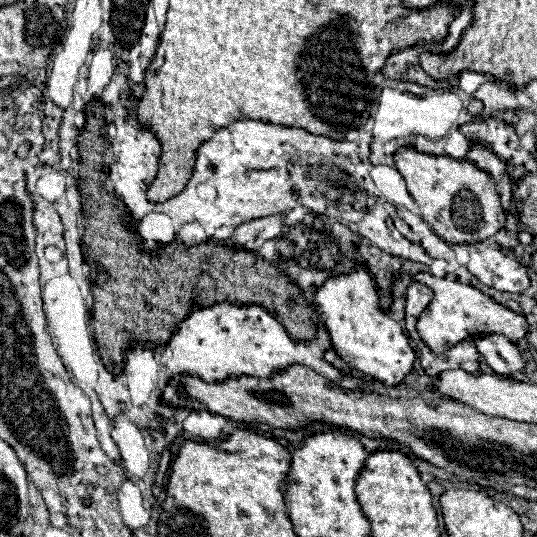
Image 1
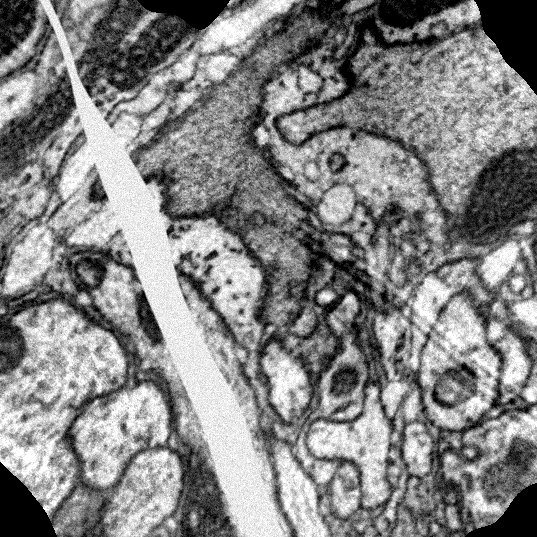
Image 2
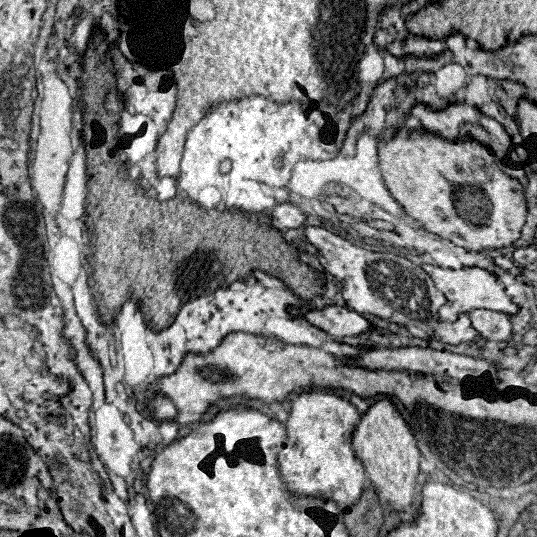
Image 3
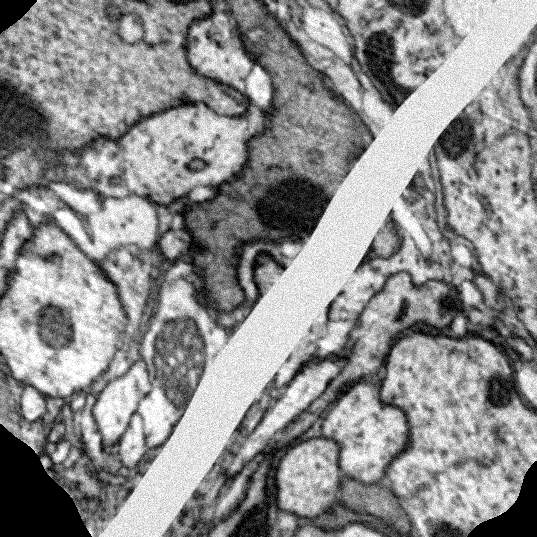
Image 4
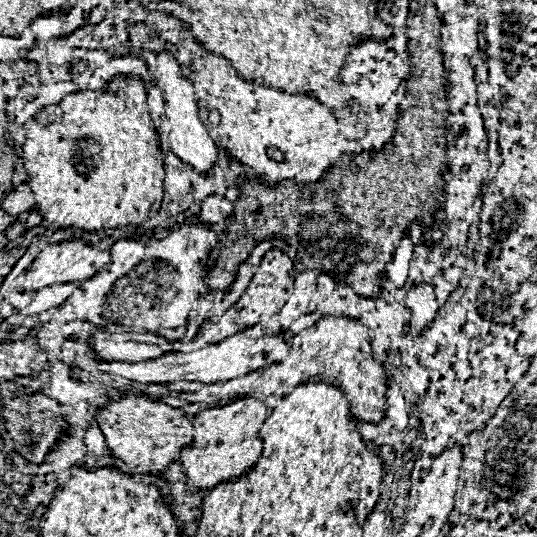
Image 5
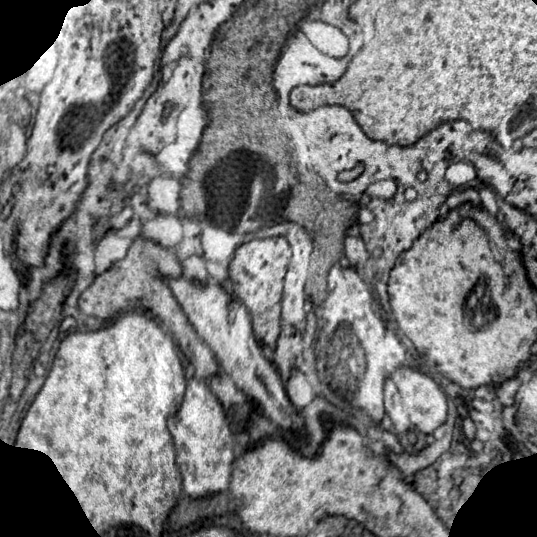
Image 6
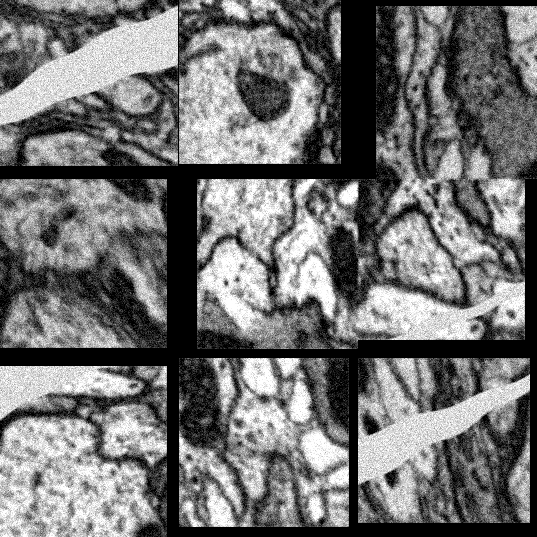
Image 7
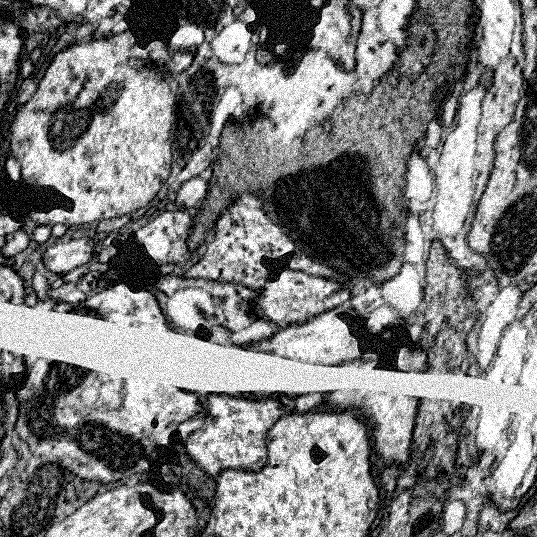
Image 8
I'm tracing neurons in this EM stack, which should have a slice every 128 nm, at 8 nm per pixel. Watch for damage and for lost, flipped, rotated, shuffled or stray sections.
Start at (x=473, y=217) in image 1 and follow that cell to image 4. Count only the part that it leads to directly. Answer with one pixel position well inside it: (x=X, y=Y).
(x=59, y=322)

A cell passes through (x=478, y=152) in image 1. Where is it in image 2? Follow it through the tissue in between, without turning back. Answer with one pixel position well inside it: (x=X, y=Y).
(x=513, y=348)

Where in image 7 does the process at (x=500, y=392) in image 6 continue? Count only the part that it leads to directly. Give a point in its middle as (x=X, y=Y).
(x=325, y=156)

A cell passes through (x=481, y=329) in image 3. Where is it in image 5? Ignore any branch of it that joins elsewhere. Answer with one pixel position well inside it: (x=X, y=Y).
(x=45, y=300)

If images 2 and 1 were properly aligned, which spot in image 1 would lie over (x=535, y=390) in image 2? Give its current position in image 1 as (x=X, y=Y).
(x=517, y=136)

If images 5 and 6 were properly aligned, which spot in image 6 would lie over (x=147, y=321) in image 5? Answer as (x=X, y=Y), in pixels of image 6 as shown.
(x=325, y=375)

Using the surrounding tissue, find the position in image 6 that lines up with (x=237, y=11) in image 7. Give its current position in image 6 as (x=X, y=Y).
(x=522, y=207)

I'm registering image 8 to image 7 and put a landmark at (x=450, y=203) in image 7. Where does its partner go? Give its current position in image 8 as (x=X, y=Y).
(x=229, y=243)

